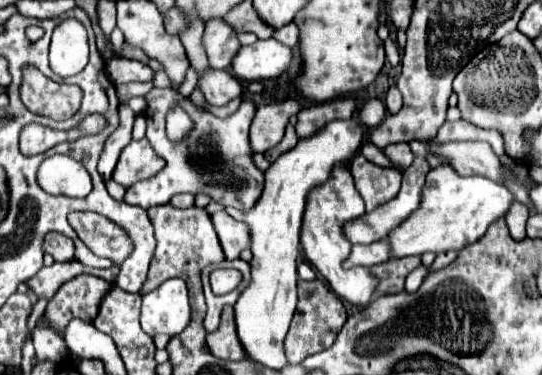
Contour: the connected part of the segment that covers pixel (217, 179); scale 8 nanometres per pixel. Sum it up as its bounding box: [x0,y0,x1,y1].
[124,89,264,211]

